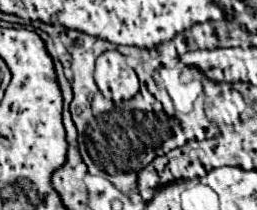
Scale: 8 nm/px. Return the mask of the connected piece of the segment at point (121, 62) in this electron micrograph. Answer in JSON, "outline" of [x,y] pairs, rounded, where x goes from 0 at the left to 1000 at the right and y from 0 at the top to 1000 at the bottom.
{"outline":[[[459,243],[397,252],[374,281],[366,376],[397,452],[428,462],[436,481],[506,471],[545,433],[545,395],[521,329],[490,310],[482,262],[467,262]]]}

